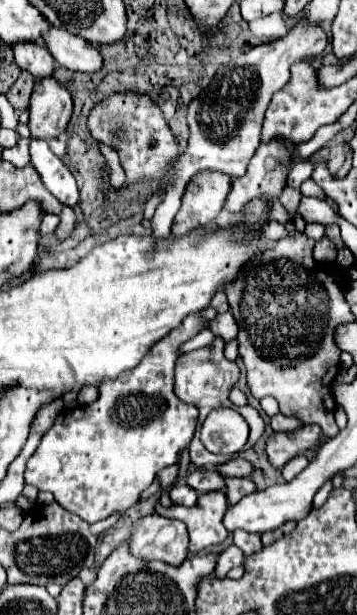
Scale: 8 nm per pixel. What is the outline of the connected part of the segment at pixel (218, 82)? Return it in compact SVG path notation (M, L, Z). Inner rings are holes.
M299 21L293 29L289 29L285 37L255 45L249 49L249 53L245 51L233 57L227 65L221 65L217 69L211 83L189 103L187 149L171 169L169 185L165 187L163 201L151 219L153 239L167 239L171 235L171 225L181 207L181 197L187 187L187 181L197 171L225 169L227 175L231 177L245 175L247 163L259 147L261 123L273 93L289 83L289 67L295 61L323 53L325 45L327 45L327 35L319 25L309 25L307 21Z

